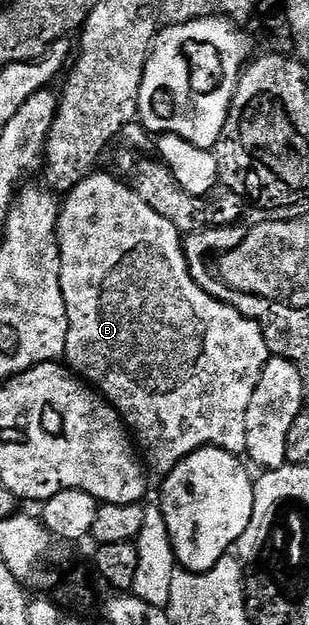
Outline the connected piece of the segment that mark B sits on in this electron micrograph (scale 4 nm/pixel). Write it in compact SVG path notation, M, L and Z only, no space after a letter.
M97 172L87 175L70 189L59 211L59 278L69 319L66 364L84 382L94 386L103 400L119 412L141 454L142 464L152 474L166 475L173 472L189 454L206 445L215 445L218 449L227 449L236 455L242 454L246 447L247 405L262 379L262 371L269 358L264 327L258 321L252 321L239 313L233 305L226 305L207 294L191 277L186 255L183 253L184 242L174 225L143 202L130 184L122 185L117 178Z

